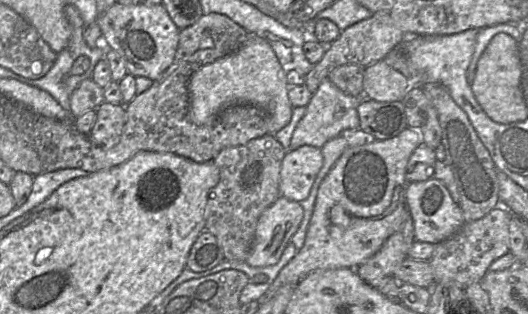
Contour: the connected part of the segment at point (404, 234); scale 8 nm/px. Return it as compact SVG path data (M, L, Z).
M408 211L407 219L400 229L384 242L376 254L358 267L357 274L375 288L383 278L393 276L395 269L408 257L414 242L414 225Z

